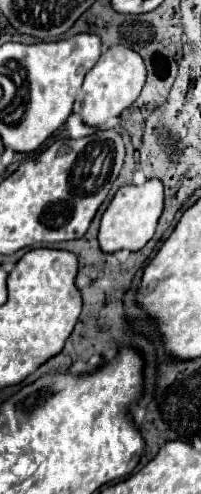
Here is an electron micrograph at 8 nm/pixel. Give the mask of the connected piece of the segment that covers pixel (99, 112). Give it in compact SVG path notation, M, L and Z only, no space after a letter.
M113 46L113 48L105 50L101 54L99 62L87 72L85 82L83 82L81 90L77 92L73 110L77 114L81 114L81 118L87 126L101 128L105 124L105 120L109 120L113 116L119 116L125 108L129 108L135 102L143 84L145 84L143 58L139 58L139 54L131 52L129 48Z

